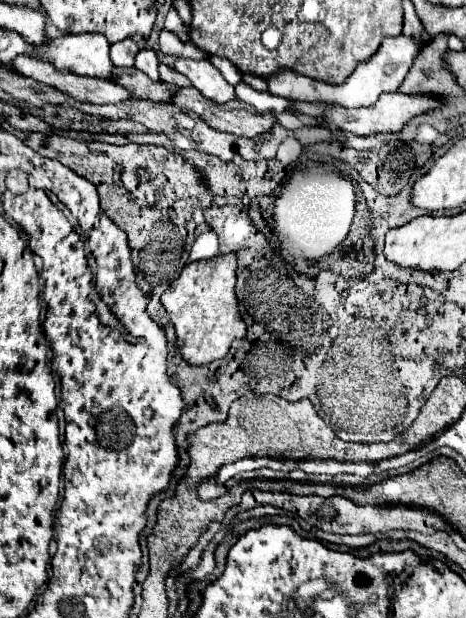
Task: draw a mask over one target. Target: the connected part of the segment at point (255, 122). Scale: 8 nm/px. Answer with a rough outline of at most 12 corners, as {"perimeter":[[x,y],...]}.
{"perimeter":[[193,86],[177,88],[171,104],[211,128],[253,138],[277,120],[233,100],[217,104]]}

